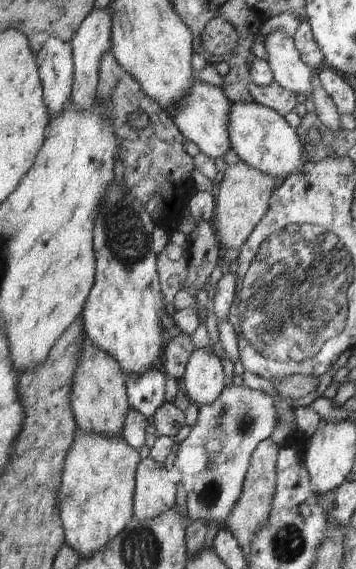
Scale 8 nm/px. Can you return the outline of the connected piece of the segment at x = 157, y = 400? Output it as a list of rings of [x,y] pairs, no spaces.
[[[153,366],[143,374],[124,375],[124,377],[130,406],[148,419],[151,418],[166,401],[165,374]]]

